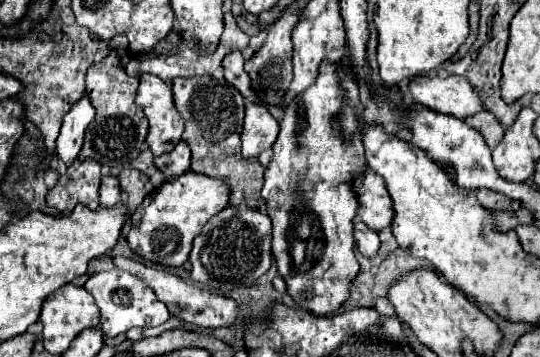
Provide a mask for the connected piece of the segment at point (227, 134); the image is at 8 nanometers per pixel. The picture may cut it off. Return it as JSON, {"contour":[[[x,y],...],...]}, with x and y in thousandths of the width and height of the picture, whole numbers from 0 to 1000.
{"contour":[[[394,213],[376,218],[324,218],[320,224],[320,280],[335,331],[343,336],[339,398],[354,415],[354,476],[406,499],[424,521],[424,577],[454,571],[461,583],[483,583],[491,566],[483,555],[491,471],[476,443],[446,437],[446,359],[450,359],[450,269],[417,230]]]}

